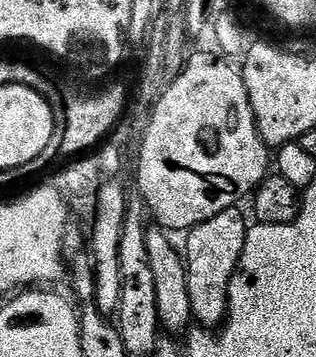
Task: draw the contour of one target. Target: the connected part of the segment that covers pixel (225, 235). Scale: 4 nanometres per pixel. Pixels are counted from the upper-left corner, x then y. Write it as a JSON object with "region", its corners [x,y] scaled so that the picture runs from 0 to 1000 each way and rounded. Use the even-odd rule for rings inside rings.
{"region":[[[769,583],[718,585],[652,625],[617,630],[592,644],[595,697],[595,790],[601,793],[601,860],[611,891],[646,916],[696,916],[722,894],[722,829],[728,793],[747,768],[766,703],[778,692],[778,658],[791,639],[772,622]]]}

